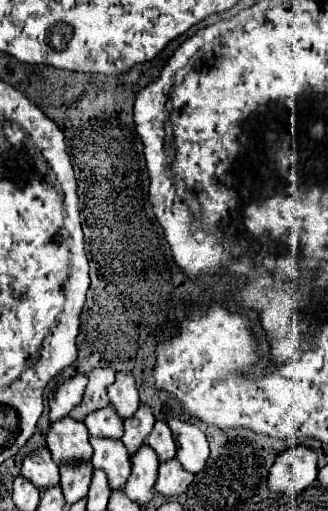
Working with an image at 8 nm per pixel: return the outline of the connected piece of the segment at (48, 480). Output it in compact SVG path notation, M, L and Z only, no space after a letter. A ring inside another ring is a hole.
M39 448L23 460L21 476L31 480L41 490L59 482L59 466L53 462L47 448Z

